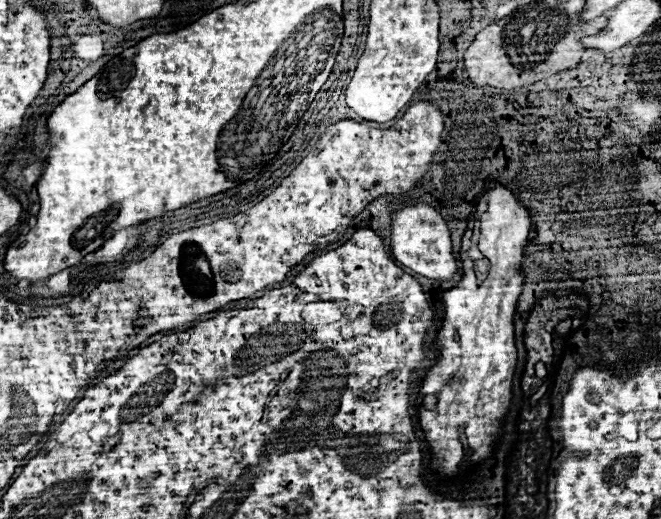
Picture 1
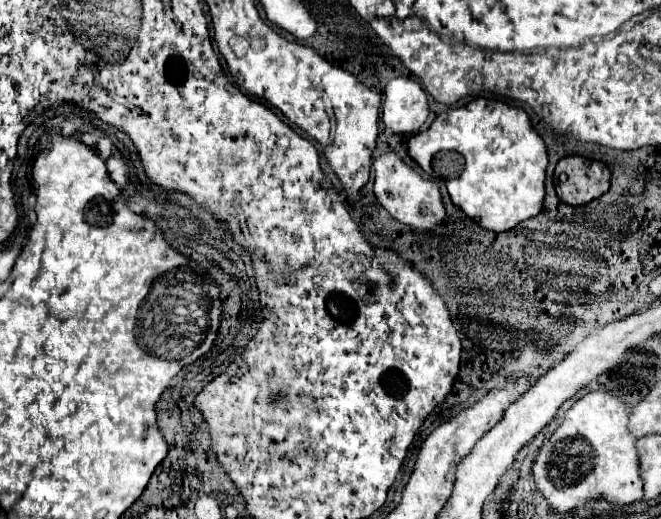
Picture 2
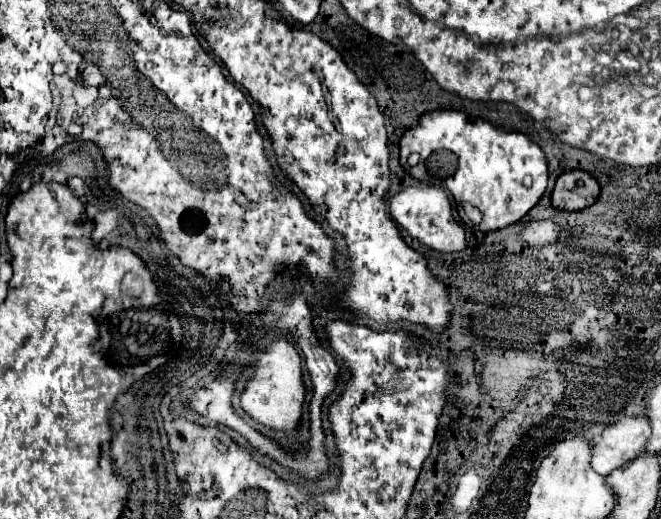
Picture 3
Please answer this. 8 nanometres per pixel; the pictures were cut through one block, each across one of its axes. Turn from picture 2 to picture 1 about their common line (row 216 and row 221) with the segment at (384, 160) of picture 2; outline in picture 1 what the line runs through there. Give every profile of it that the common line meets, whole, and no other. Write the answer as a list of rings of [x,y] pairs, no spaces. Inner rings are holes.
[[[424,204],[408,206],[392,214],[392,256],[406,268],[432,280],[450,280],[458,270],[446,222],[434,208]]]

